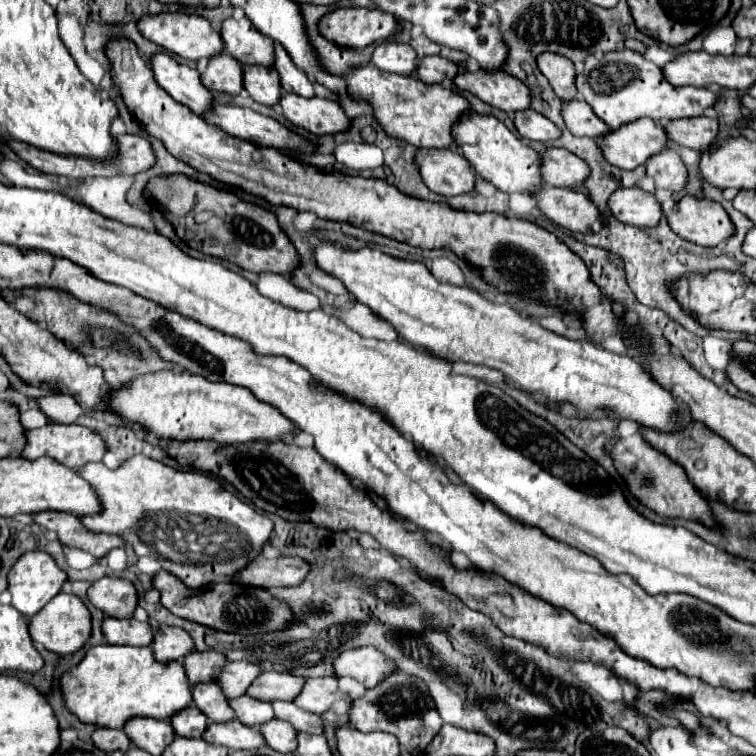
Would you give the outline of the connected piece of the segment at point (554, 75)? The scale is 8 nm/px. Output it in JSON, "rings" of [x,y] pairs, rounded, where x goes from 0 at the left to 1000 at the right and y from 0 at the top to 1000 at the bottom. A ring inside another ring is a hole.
{"rings":[[[721,69],[710,77],[710,85],[718,95],[718,101],[726,106],[726,111],[731,114],[734,124],[753,135],[763,127],[763,116],[761,116],[761,87],[753,77],[739,74],[739,71],[729,71]]]}

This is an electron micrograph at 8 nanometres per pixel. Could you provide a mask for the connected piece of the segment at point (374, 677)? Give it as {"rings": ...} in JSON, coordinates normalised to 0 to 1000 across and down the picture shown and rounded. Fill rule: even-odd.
{"rings":[[[491,854],[454,862],[440,881],[446,894],[464,894],[478,905],[483,905],[485,910],[499,907],[525,886],[517,870],[512,870],[507,862]]]}

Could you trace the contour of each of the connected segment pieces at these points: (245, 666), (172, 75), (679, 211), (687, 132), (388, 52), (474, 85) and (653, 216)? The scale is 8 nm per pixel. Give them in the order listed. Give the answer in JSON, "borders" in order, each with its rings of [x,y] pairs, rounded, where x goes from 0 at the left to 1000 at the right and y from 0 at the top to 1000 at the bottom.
{"borders":[[[[327,873],[303,876],[303,878],[298,878],[298,889],[292,892],[290,905],[300,923],[316,923],[327,915],[327,910],[335,905],[335,899],[343,892],[345,892],[345,884]]],[[[210,69],[200,77],[200,93],[208,111],[237,138],[245,138],[250,146],[266,153],[276,138],[282,138],[279,122],[266,111],[263,95],[237,85],[224,71]]],[[[906,259],[896,267],[885,286],[885,299],[903,317],[935,328],[972,310],[972,299],[954,270],[919,259]]],[[[901,156],[880,164],[885,183],[901,193],[911,193],[917,198],[933,198],[946,180],[951,177],[951,161],[946,156]]],[[[528,56],[501,58],[496,63],[491,82],[509,95],[522,95],[522,98],[536,98],[536,101],[549,98],[554,87],[554,77],[549,66],[541,58],[528,58]]],[[[610,95],[602,101],[599,111],[665,148],[700,143],[700,116],[671,95]]],[[[819,249],[806,262],[806,275],[816,291],[843,302],[866,302],[874,291],[872,265],[848,249]]]]}

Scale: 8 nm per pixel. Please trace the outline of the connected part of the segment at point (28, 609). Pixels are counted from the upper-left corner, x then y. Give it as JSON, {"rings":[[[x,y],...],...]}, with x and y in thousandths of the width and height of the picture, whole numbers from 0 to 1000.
{"rings":[[[44,728],[44,730],[30,733],[30,735],[17,746],[9,767],[12,767],[12,783],[17,786],[17,796],[15,796],[15,799],[17,799],[28,812],[44,817],[67,791],[73,791],[73,788],[81,783],[81,775],[83,775],[83,770],[89,767],[89,759],[73,746],[70,735],[65,735],[65,733],[57,730],[57,728]]]}

